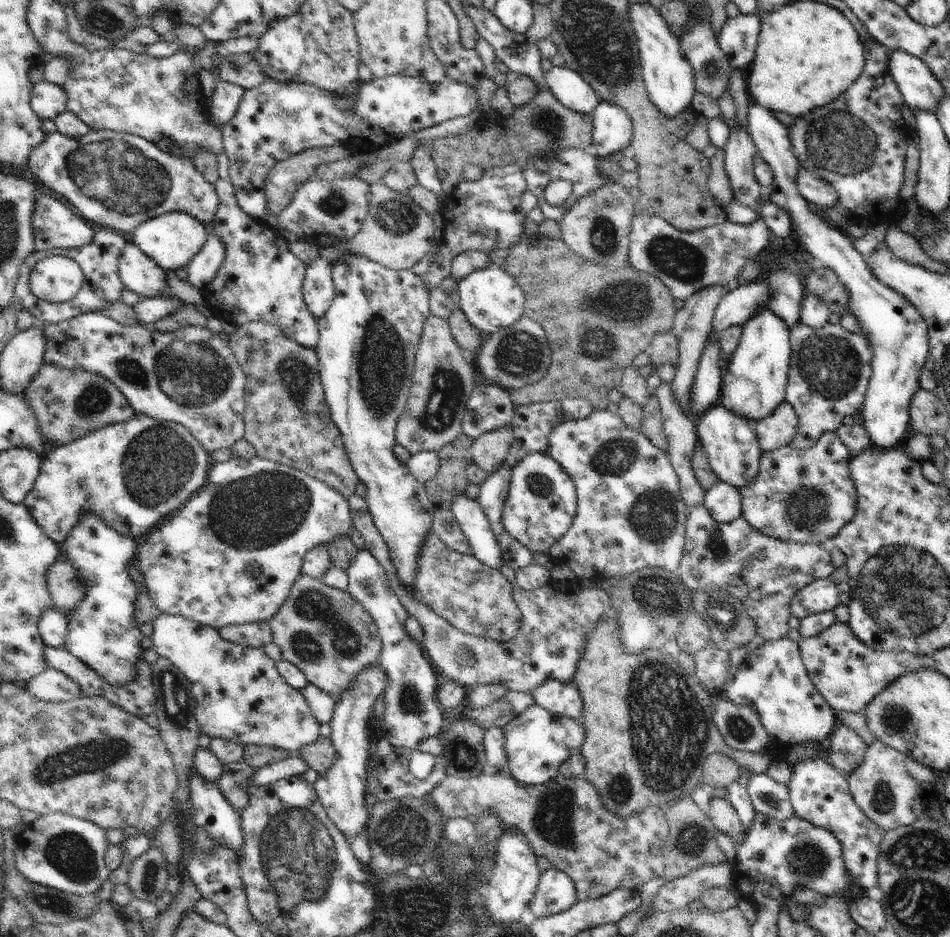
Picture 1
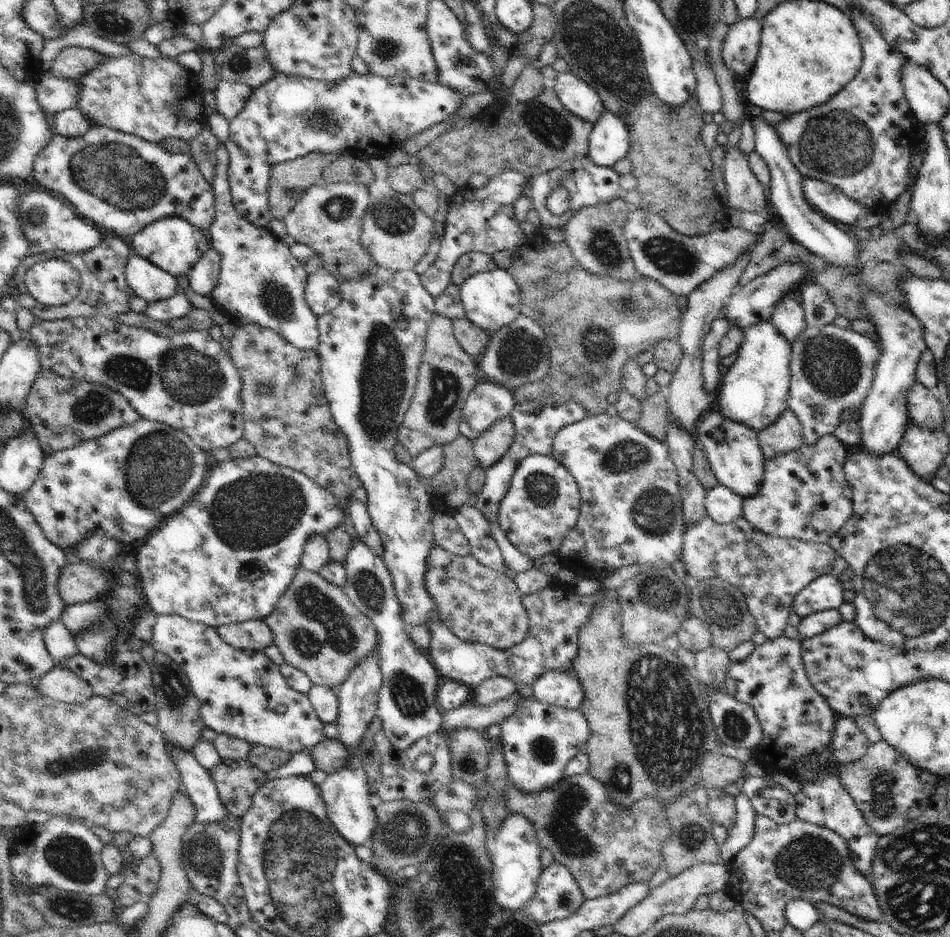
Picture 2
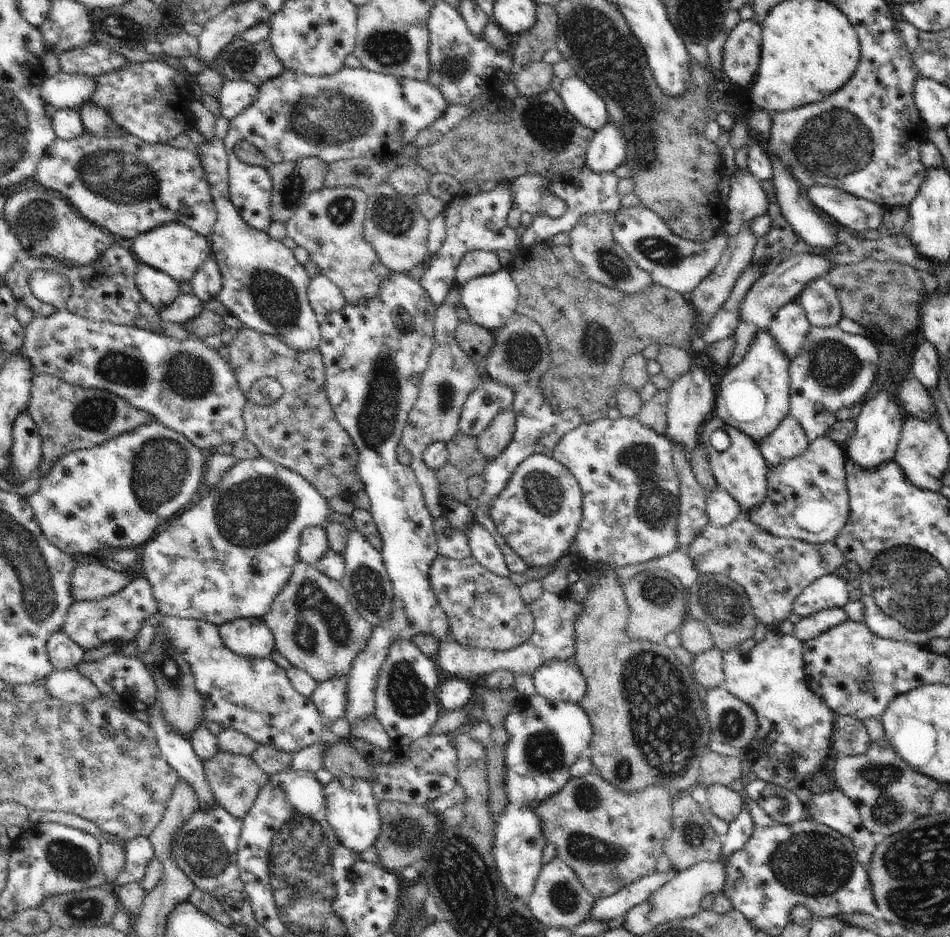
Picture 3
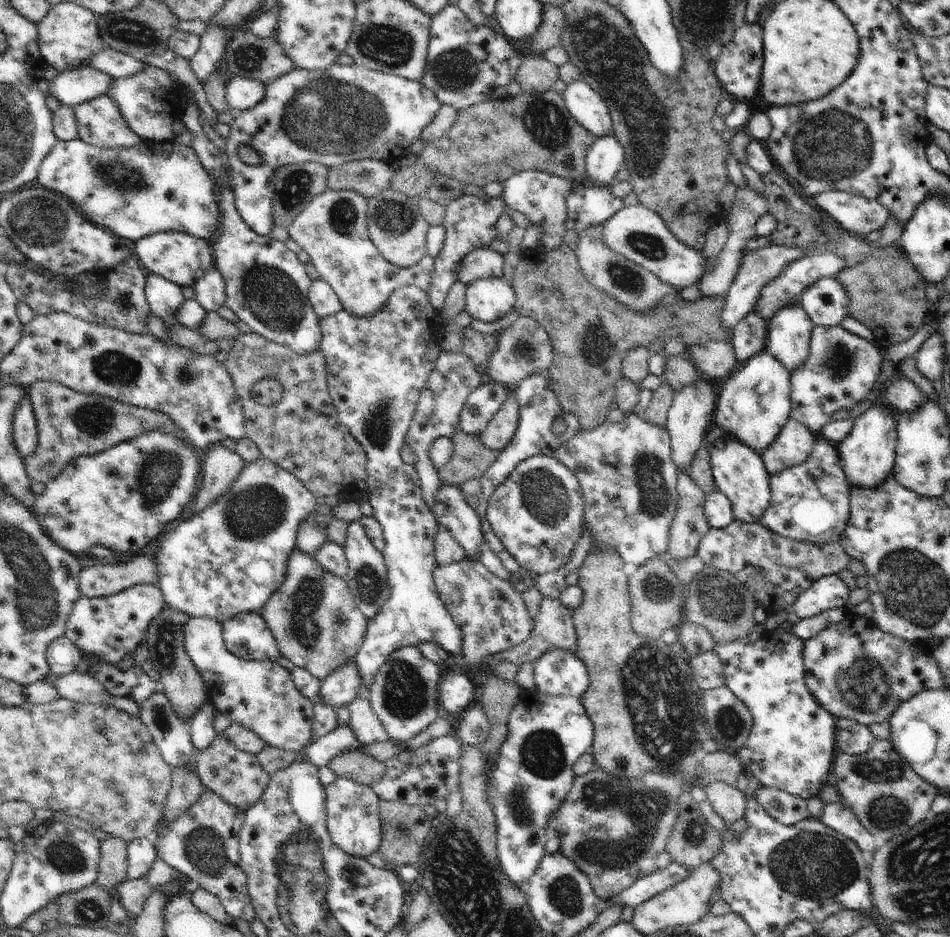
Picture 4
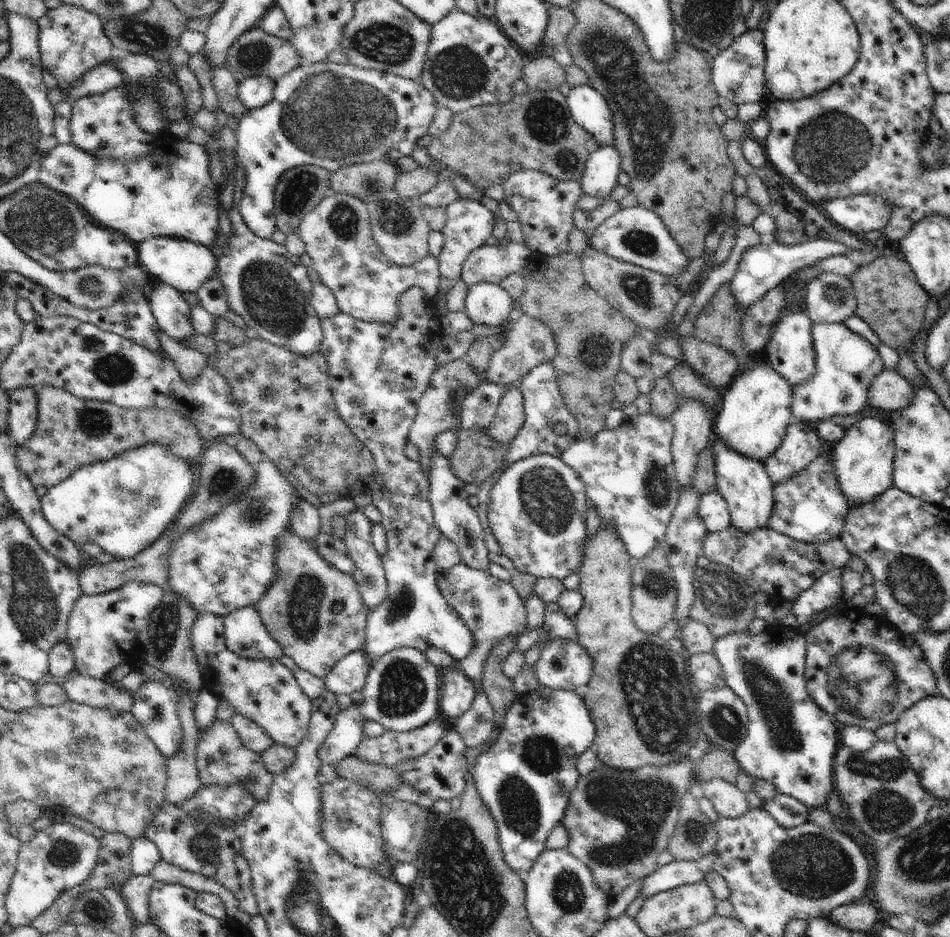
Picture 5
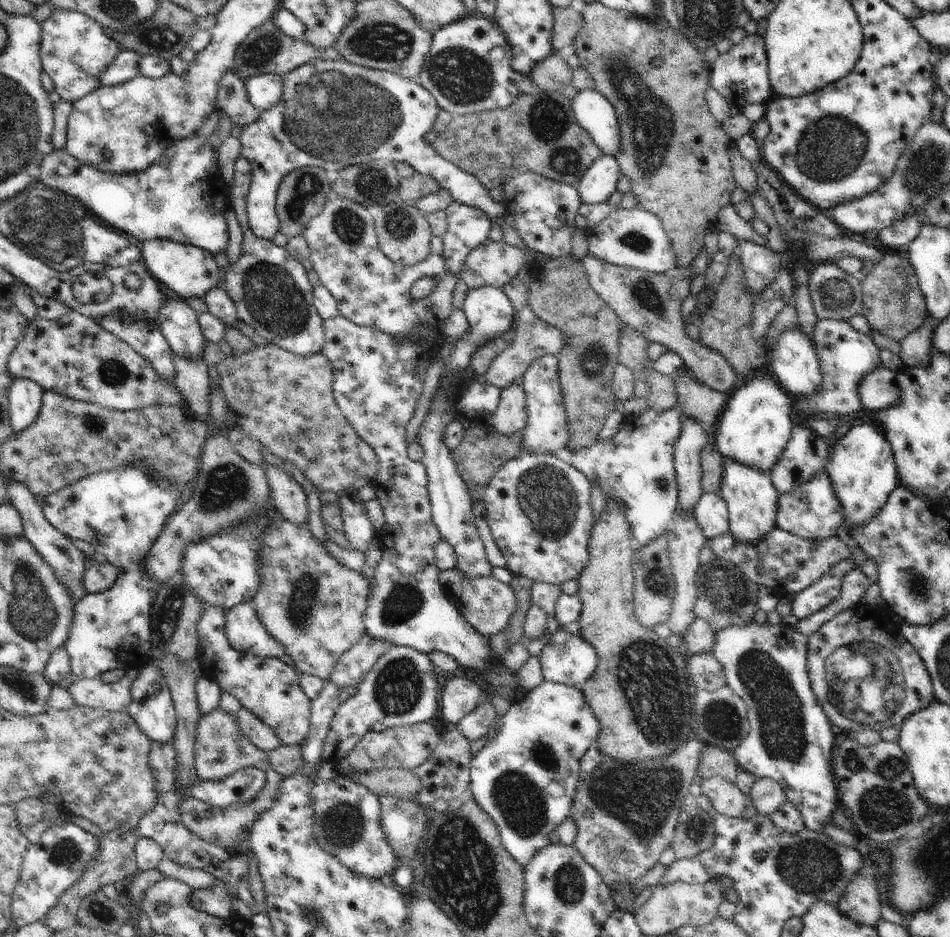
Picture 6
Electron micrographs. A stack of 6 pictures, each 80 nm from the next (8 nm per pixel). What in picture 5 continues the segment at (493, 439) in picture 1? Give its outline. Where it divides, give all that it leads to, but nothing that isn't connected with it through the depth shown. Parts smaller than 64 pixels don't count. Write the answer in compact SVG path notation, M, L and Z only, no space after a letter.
M518 385L510 386L500 399L492 422L484 430L494 440L511 443L525 421L523 394Z

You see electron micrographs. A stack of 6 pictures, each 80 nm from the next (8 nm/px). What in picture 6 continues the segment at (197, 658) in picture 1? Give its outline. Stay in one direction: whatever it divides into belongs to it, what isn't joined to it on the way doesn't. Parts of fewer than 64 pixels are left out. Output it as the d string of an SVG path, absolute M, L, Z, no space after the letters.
M206 607L197 624L200 640L198 658L203 675L214 679L222 692L235 696L243 707L266 723L284 745L301 745L309 733L312 701L302 692L300 672L282 659L264 658L240 652L227 639L224 607Z

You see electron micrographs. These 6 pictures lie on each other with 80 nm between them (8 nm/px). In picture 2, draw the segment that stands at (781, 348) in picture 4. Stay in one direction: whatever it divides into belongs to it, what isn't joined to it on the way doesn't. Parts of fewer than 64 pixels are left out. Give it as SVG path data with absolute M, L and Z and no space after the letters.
M793 291L778 303L770 322L792 346L800 333L809 327L805 321L805 312L801 305L799 291Z

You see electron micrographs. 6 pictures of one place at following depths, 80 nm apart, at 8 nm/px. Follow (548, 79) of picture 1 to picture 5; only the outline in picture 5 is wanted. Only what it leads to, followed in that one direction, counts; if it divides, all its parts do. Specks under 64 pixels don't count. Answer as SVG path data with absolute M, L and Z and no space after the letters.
M588 85L575 86L567 96L573 119L592 134L600 147L615 143L614 121L608 101Z

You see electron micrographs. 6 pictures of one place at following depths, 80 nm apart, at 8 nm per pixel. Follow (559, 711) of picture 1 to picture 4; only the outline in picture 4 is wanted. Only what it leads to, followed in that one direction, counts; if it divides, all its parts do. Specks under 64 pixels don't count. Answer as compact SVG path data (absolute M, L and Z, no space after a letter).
M546 651L534 663L535 692L580 698L588 688L586 663L574 651Z

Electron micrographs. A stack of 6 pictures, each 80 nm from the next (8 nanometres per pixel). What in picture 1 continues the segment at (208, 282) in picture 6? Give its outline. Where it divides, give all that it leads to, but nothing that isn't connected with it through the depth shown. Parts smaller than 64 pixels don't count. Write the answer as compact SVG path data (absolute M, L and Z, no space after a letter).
M168 213L147 220L128 238L160 268L176 272L180 268L185 269L188 263L202 250L207 234L204 225L193 216L186 213Z

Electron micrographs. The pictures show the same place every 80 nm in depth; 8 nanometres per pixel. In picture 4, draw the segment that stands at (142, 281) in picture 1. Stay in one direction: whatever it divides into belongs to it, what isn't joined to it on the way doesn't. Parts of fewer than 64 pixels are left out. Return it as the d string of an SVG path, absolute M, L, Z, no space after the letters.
M144 270L145 295L152 315L165 322L167 327L178 326L175 315L185 301L182 287L166 280L163 276L155 275Z

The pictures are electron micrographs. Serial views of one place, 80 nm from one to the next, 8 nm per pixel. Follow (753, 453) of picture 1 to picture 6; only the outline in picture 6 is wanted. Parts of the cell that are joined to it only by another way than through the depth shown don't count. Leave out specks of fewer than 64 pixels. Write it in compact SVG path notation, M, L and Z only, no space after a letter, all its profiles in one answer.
M725 459L719 494L727 504L729 531L739 543L756 544L777 527L776 513L780 494L773 485L770 474Z

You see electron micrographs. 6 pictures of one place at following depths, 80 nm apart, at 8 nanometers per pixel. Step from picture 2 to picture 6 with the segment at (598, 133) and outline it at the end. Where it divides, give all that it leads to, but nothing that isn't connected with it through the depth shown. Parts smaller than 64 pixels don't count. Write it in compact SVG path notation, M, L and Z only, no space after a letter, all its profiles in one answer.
M603 154L576 185L581 204L597 205L607 202L616 191L616 182L621 176L616 158Z

